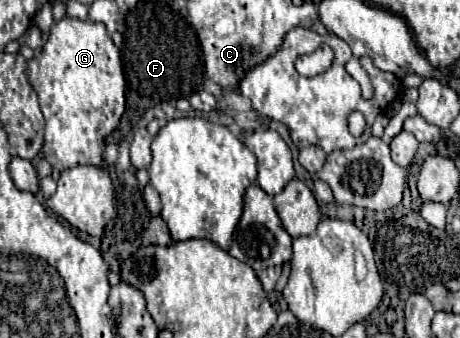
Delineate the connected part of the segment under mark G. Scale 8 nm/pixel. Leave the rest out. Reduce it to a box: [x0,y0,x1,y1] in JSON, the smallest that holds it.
[27,16,125,172]

